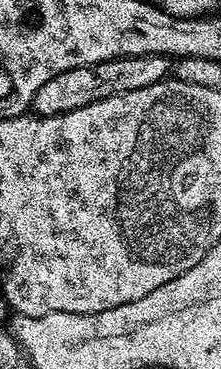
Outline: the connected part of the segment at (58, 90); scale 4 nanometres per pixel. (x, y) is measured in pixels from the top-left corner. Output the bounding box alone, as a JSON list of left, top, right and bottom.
[33,55,172,117]

